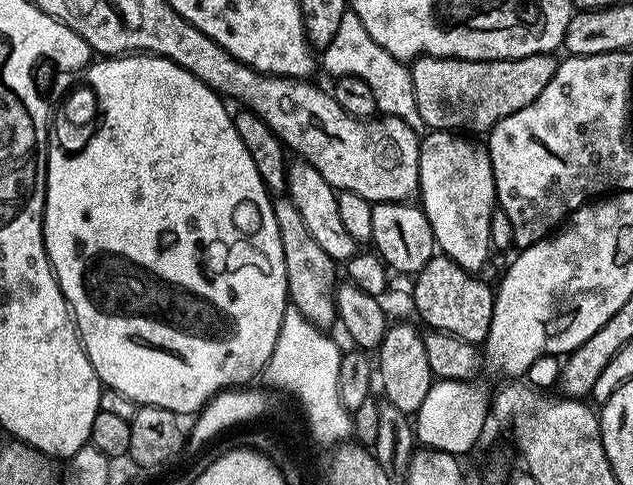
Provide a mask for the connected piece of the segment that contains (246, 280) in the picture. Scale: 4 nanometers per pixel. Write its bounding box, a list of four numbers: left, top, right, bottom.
[45,54,289,416]

